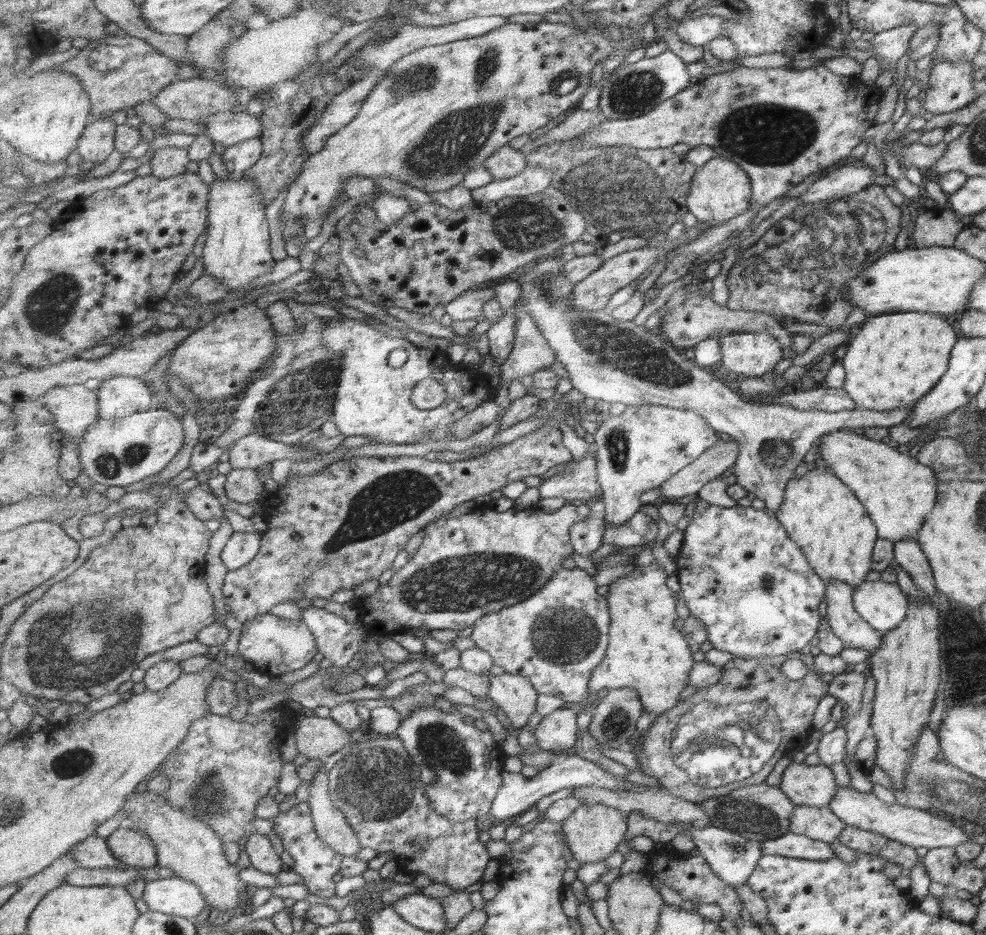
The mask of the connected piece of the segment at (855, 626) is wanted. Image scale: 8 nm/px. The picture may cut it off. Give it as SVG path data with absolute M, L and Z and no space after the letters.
M834 580L824 583L823 602L831 633L837 636L843 648L859 648L867 652L867 659L883 642L883 633L862 621L852 604L852 588Z

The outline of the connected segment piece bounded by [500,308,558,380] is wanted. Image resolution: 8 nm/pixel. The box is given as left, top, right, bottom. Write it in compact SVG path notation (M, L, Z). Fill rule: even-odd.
M515 309L518 316L515 348L500 373L500 378L505 380L533 376L538 370L549 369L558 360L556 350L542 335L535 319L527 311Z

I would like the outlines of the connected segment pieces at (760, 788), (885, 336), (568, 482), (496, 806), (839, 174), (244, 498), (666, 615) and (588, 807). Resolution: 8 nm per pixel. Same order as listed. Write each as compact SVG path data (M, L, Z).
M764 782L730 790L727 794L702 800L699 805L703 812L706 812L711 826L740 834L747 840L759 843L787 832L789 817L794 807L778 786L769 786Z
M895 312L883 316L866 316L851 333L836 359L844 368L842 389L853 400L855 409L871 411L909 408L921 398L945 372L951 347L956 343L957 332L951 321L930 312Z
M589 451L571 472L559 473L545 480L539 486L541 498L563 498L569 502L581 503L600 496L603 501L604 492L597 479L596 463L596 452Z
M577 755L565 756L560 761L557 761L553 766L538 771L538 773L531 778L525 778L521 773L502 772L503 786L499 789L497 796L492 804L491 814L497 820L497 823L507 822L511 818L515 819L520 814L529 810L537 800L555 794L563 788L576 788L582 786L598 786L615 791L625 791L626 789L621 785L622 777L615 776L605 772L601 766L597 766L595 762L589 762L585 758L579 758Z
M843 166L837 168L826 175L817 178L815 182L811 183L807 190L799 197L800 205L796 206L793 210L799 210L799 206L811 206L815 202L831 202L831 200L837 200L837 198L847 197L849 195L856 194L872 183L874 177L874 171L867 166Z
M232 468L225 485L227 496L241 504L256 504L259 494L265 491L260 477L255 469Z
M653 560L646 566L635 565L632 573L619 578L617 575L613 582L608 585L609 592L607 600L610 601L611 626L610 626L610 647L607 650L606 658L594 670L591 679L591 696L605 689L633 688L639 692L642 698L644 710L650 713L653 718L660 717L669 709L673 709L681 701L681 692L691 686L691 672L693 665L693 652L689 643L677 628L677 599L678 594L667 588L665 584L667 574L659 562Z
M585 803L575 810L563 825L574 860L579 864L594 863L605 860L615 850L619 850L618 847L627 834L627 815L606 804Z

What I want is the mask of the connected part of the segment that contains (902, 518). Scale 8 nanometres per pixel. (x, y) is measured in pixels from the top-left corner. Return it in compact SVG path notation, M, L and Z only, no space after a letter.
M848 430L820 436L814 447L830 472L851 489L876 528L876 535L888 541L915 538L935 502L935 471L919 464L913 455L899 453L894 445L868 439Z

